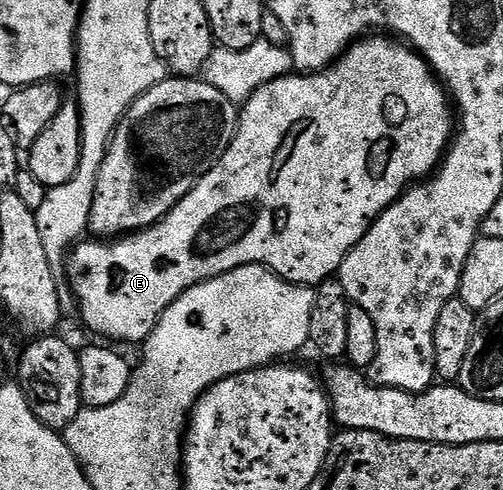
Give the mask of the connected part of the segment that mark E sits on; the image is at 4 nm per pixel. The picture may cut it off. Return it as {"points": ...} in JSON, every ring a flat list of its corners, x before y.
{"points":[[372,33,362,39,355,40,344,51,340,59,336,59,330,67,318,73,292,73,266,83,257,89,257,93,249,96,242,104,239,112,239,128,235,130,229,149,219,156,217,165,197,181,195,188,178,203,159,223,136,231,133,235,125,235,114,241,83,241,72,250,69,256,69,272,71,271,70,290,77,303,77,315,95,335,104,335,104,340,119,343,142,344,151,335,157,320,163,316,165,309,181,297,193,285,204,283,218,275,229,273,245,265,261,265,282,279,291,283,318,285,332,278,345,261,345,257,371,228,374,220,386,207,392,207,403,196,404,191,412,185,426,180,443,162,453,140,453,103,436,74,414,47,387,33]]}

